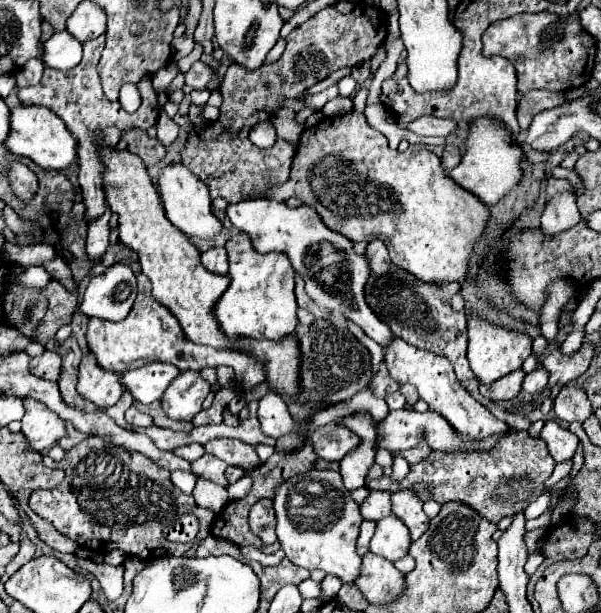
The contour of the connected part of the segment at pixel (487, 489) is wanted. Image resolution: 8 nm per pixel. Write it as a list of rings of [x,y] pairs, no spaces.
[[[508,432],[502,436],[490,452],[436,452],[410,466],[410,472],[404,480],[396,482],[392,478],[380,476],[378,480],[370,480],[366,486],[370,490],[412,490],[416,496],[426,500],[436,500],[438,504],[446,502],[462,502],[474,508],[480,516],[490,522],[500,522],[504,516],[514,516],[530,502],[534,502],[542,490],[546,478],[554,470],[554,460],[542,440],[530,438],[528,432]]]

